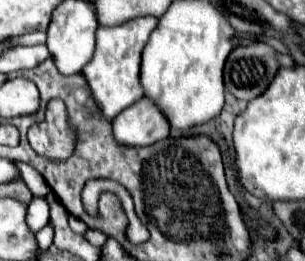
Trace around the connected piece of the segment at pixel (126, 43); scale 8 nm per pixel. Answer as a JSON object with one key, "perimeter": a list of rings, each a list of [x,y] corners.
{"perimeter":[[[145,16],[129,20],[127,24],[115,28],[97,28],[97,48],[93,60],[83,68],[83,76],[91,88],[93,100],[99,108],[99,114],[111,122],[119,112],[135,104],[135,100],[143,98],[143,90],[139,84],[139,64],[141,64],[141,50],[149,40],[149,34],[157,26],[157,18]]]}

